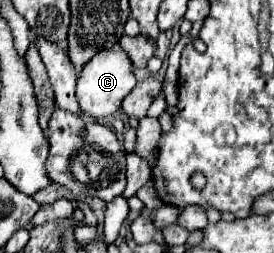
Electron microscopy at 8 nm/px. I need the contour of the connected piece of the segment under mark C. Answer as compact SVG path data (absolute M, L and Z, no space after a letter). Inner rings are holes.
M109 48L95 54L85 66L77 80L77 102L83 114L93 118L105 118L115 114L121 108L121 100L129 94L129 90L137 84L133 74L133 62L125 54L123 48Z

